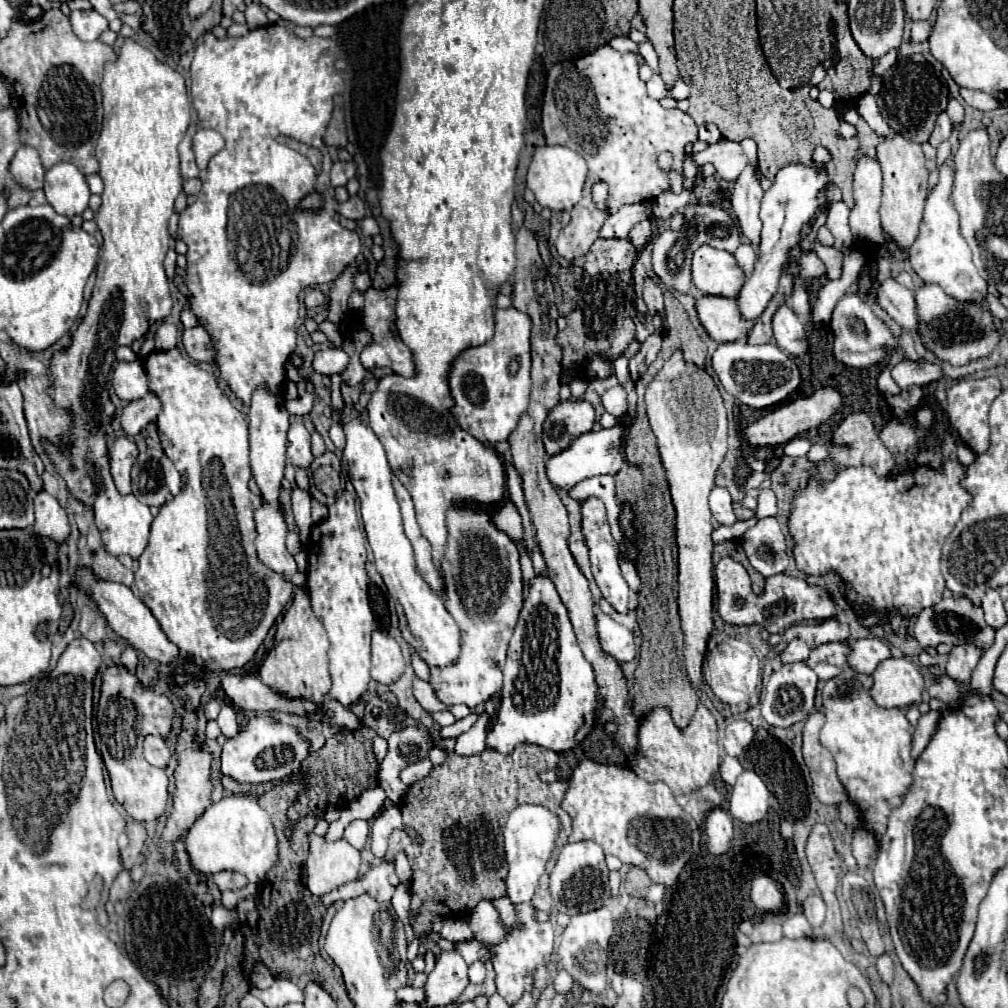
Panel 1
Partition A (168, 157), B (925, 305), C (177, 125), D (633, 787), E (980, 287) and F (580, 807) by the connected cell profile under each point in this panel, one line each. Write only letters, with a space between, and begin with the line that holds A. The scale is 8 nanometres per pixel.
A C
B
D F
E

